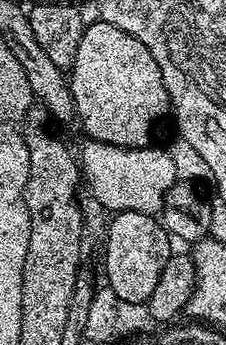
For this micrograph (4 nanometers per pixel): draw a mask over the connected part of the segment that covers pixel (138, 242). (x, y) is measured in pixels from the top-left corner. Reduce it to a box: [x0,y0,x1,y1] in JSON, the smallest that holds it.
[104,211,174,306]

